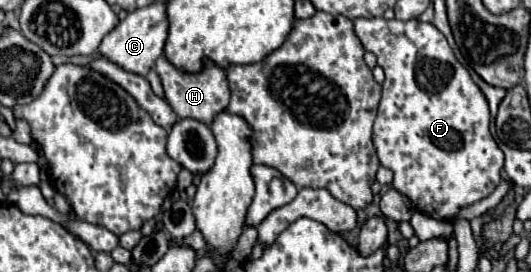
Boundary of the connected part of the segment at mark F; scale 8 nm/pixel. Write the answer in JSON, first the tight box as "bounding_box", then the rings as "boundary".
{"bounding_box":[355,18,503,222],"boundary":[[[357,18],[355,32],[365,50],[377,56],[377,64],[385,70],[383,96],[373,126],[373,144],[381,166],[393,172],[393,188],[407,196],[415,210],[439,220],[451,222],[455,214],[483,198],[487,198],[501,182],[503,152],[489,132],[489,106],[473,82],[467,68],[459,64],[445,36],[433,26],[419,20],[381,20]]]}

